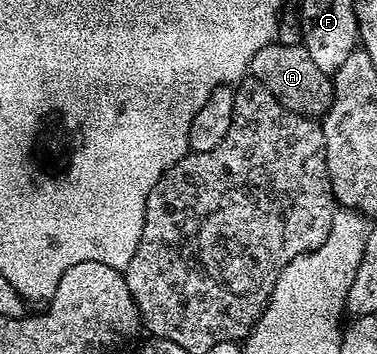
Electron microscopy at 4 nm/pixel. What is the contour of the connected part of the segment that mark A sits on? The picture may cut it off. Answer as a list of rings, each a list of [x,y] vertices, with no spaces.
[[[272,42],[262,47],[251,59],[249,76],[266,87],[287,110],[300,117],[321,118],[333,99],[331,76],[315,66],[303,44],[286,45]]]

